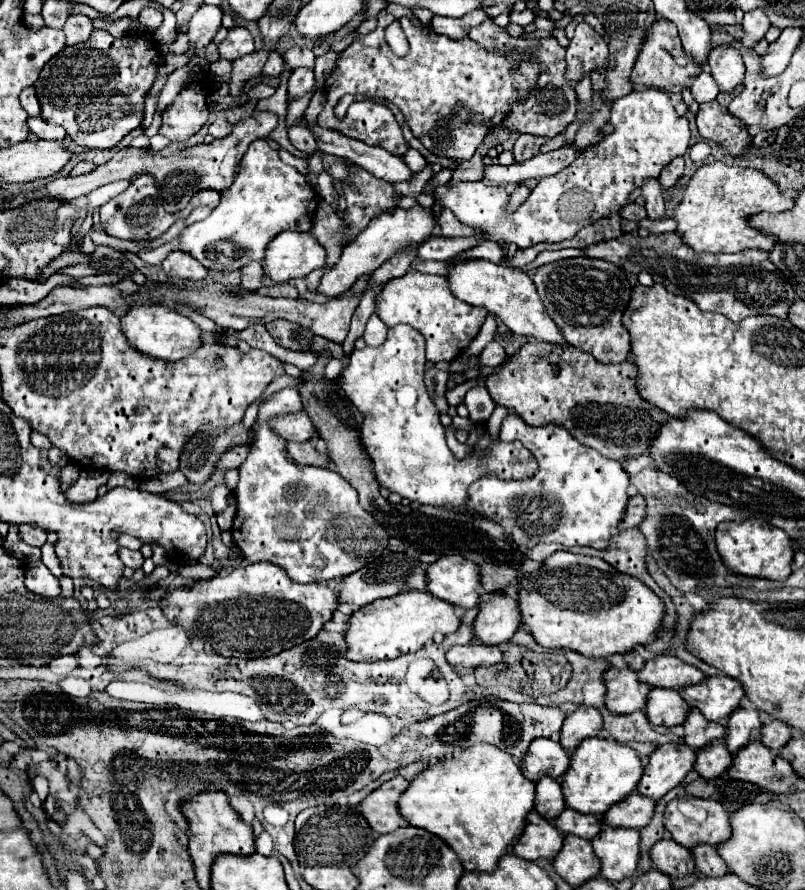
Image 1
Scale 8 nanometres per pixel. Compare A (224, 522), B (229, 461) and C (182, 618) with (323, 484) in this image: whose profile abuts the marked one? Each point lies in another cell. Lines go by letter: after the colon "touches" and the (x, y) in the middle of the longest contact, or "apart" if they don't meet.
A: touches (234, 515)
B: touches (246, 457)
C: touches (286, 573)

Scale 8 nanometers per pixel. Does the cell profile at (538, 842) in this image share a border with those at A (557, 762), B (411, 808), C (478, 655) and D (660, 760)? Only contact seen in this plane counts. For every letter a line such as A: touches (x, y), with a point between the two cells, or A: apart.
A: apart
B: touches (522, 831)
C: apart
D: apart

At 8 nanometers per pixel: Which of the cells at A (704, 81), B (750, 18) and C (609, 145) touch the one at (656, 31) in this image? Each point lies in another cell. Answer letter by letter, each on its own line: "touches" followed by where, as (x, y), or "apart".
A: touches (695, 78)
B: apart
C: touches (659, 89)

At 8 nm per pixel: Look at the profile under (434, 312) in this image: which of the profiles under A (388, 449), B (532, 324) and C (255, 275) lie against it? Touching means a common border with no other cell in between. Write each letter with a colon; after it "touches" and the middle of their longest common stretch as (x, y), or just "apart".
A: touches (417, 331)
B: touches (462, 299)
C: apart

